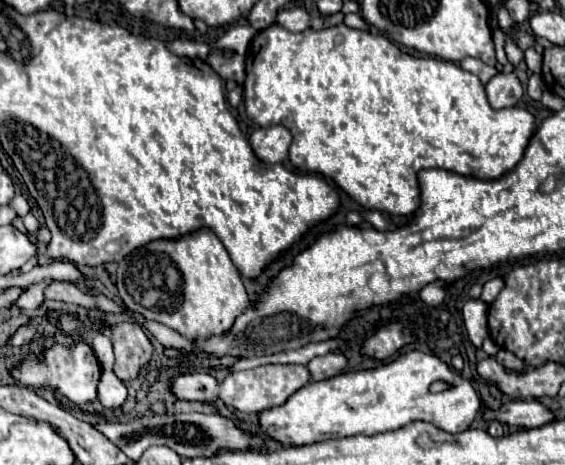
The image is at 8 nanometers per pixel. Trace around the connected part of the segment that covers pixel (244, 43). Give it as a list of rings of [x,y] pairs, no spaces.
[[[231,27],[219,41],[217,41],[217,47],[219,49],[231,49],[239,55],[245,55],[247,49],[249,49],[249,43],[251,43],[251,37],[255,37],[255,29],[253,27]]]

